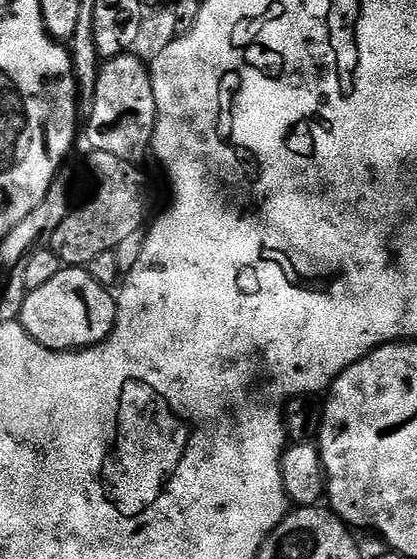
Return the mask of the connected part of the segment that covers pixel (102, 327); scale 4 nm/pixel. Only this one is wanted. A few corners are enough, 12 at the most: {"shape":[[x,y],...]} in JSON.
{"shape":[[83,266],[28,292],[18,323],[55,352],[115,328],[117,300]]}

